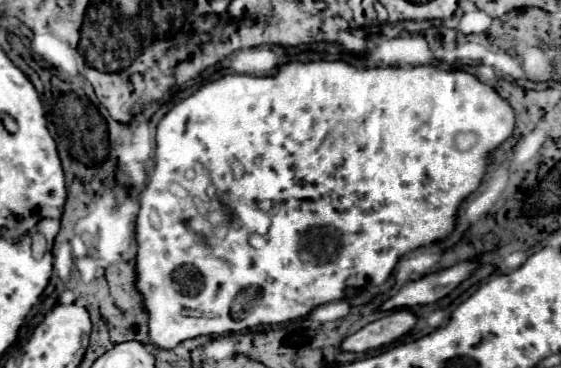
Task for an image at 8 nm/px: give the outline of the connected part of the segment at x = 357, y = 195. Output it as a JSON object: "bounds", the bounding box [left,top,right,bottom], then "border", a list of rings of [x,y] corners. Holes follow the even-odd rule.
{"bounds":[135,61,515,349],"border":[[[289,61],[289,63],[283,63],[283,65],[277,65],[275,67],[275,73],[271,75],[247,75],[247,73],[229,73],[229,75],[221,75],[219,79],[215,81],[209,81],[209,83],[203,83],[197,91],[193,91],[189,97],[181,99],[179,103],[175,103],[165,115],[163,119],[157,123],[157,147],[155,147],[155,165],[153,169],[147,173],[147,185],[139,191],[139,217],[137,217],[137,257],[135,257],[135,287],[137,291],[143,295],[143,303],[145,303],[145,309],[149,313],[149,337],[151,341],[157,345],[157,347],[163,347],[163,349],[171,349],[175,347],[177,343],[185,341],[185,339],[195,339],[195,337],[201,337],[201,335],[223,335],[223,333],[239,333],[239,331],[247,331],[247,329],[253,329],[257,325],[279,325],[279,323],[287,323],[287,321],[293,321],[293,319],[299,319],[299,317],[307,317],[313,309],[317,309],[319,305],[325,305],[325,303],[331,303],[331,301],[348,300],[353,296],[367,292],[367,286],[380,287],[387,279],[389,279],[389,273],[395,269],[395,265],[407,257],[411,251],[419,249],[419,247],[425,247],[429,243],[435,243],[435,241],[443,241],[447,239],[455,225],[457,225],[457,213],[459,213],[459,205],[473,193],[479,189],[483,177],[485,177],[485,171],[487,167],[491,165],[491,157],[493,153],[505,143],[505,139],[509,139],[513,135],[513,129],[515,129],[515,111],[511,107],[511,103],[507,99],[503,99],[491,85],[479,81],[475,75],[467,73],[467,71],[443,71],[435,65],[417,65],[417,67],[357,67],[357,65],[351,65],[347,61]],[[231,159],[239,161],[245,169],[245,175],[241,179],[235,179],[233,177],[233,167],[231,167]],[[258,204],[273,204],[273,211],[268,209],[261,209]],[[311,229],[311,261],[305,253],[305,259],[303,259],[303,235],[305,231]],[[261,230],[269,230],[269,235],[261,235]],[[239,295],[239,307],[231,307],[233,299]]]}

